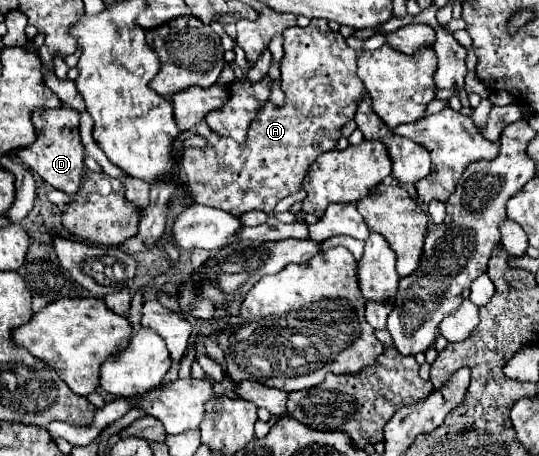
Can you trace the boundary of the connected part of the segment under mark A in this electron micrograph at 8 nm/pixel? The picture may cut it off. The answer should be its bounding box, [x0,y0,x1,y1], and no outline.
[182,20,364,216]

